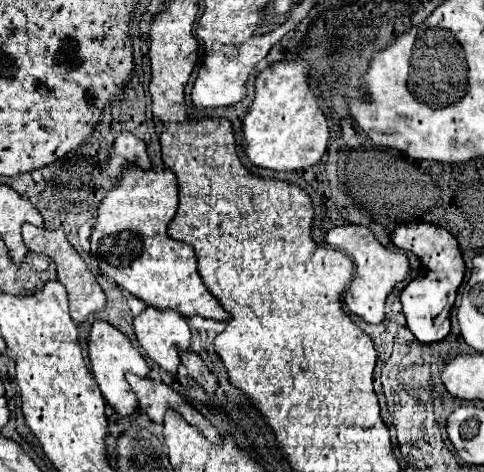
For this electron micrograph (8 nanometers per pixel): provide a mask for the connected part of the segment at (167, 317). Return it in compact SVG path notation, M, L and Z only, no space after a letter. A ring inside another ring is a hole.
M147 305L139 315L133 317L133 329L143 351L161 369L175 375L181 363L175 345L187 349L191 341L187 319L179 315L179 311L157 311Z

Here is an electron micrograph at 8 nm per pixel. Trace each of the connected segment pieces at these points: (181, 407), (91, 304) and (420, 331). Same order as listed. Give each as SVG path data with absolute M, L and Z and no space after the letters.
M127 375L127 381L139 399L141 411L145 411L155 423L163 423L163 415L167 409L175 409L183 415L183 419L187 423L199 427L199 431L207 439L211 439L215 443L219 441L219 431L211 425L211 421L207 417L203 417L185 397L181 397L177 391L173 391L163 381L143 379L137 375Z
M31 223L23 225L23 241L27 245L29 251L35 253L43 253L49 255L57 267L57 279L65 285L67 295L69 295L69 309L71 309L71 317L77 323L85 323L93 313L101 311L105 305L105 293L101 289L101 285L97 283L95 275L87 269L85 261L79 257L79 253L73 249L73 245L67 241L63 229L47 229L47 227L35 227Z
M427 223L401 225L391 233L391 241L401 249L413 251L421 259L421 273L401 291L403 315L407 317L407 327L421 343L435 343L445 339L451 333L449 311L455 303L457 289L465 275L465 261L459 243L449 231Z

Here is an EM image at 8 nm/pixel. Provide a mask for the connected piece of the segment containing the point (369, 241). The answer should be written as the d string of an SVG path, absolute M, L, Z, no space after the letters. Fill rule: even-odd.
M339 225L327 231L325 241L335 249L347 253L355 263L355 279L345 293L345 305L351 313L359 315L367 323L381 323L385 319L385 299L399 281L411 277L411 265L405 253L395 253L381 245L371 229L363 225Z

